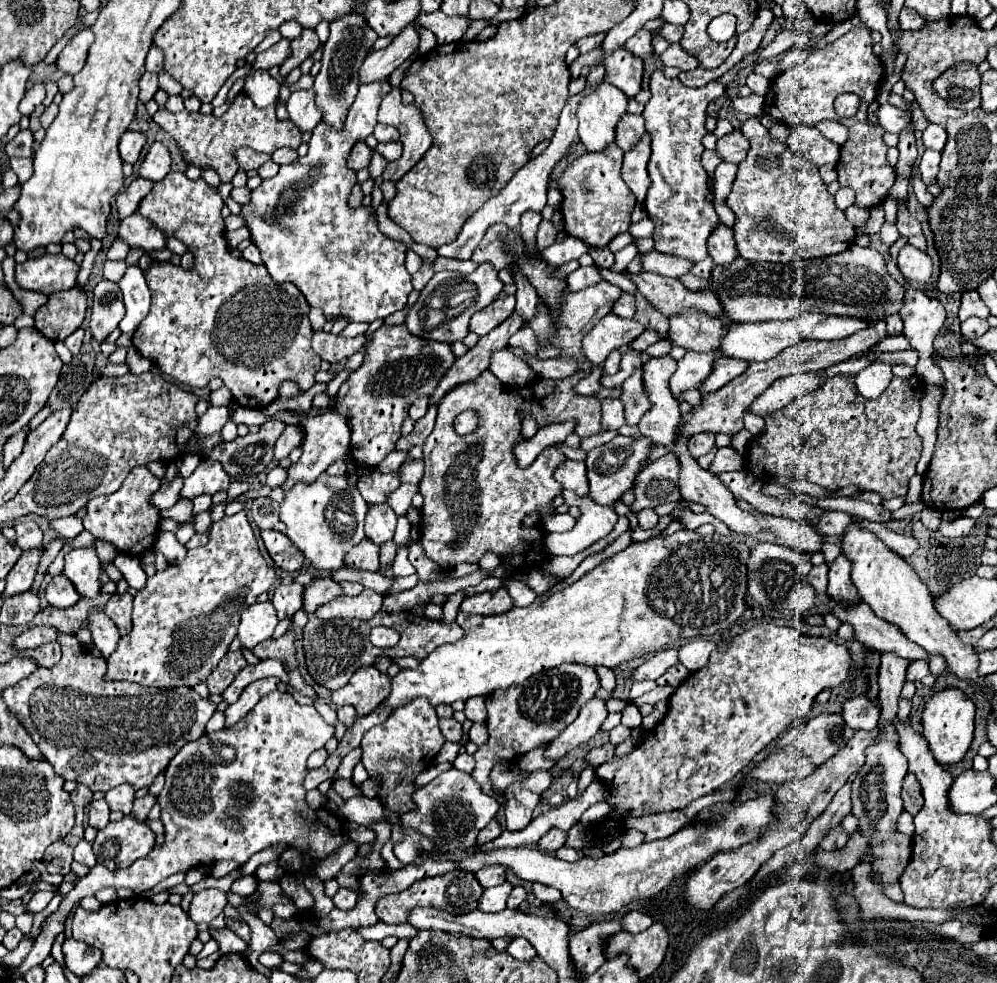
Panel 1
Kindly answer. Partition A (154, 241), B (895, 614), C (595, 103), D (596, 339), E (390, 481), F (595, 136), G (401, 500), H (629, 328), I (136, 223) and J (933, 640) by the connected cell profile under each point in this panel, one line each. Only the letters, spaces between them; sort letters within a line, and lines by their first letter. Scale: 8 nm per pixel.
A I
B J
C F
D H
E
G

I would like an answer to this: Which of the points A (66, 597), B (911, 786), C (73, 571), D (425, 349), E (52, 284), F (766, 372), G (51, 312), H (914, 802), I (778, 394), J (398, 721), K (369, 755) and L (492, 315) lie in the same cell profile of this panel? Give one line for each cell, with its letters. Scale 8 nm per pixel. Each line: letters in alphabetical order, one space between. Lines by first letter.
A
B H
C
D
E
F
G
I
J K
L

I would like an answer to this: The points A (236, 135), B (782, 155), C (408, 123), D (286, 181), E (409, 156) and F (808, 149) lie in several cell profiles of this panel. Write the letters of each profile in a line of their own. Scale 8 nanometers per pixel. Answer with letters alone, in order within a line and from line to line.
A
B
C E
D
F

